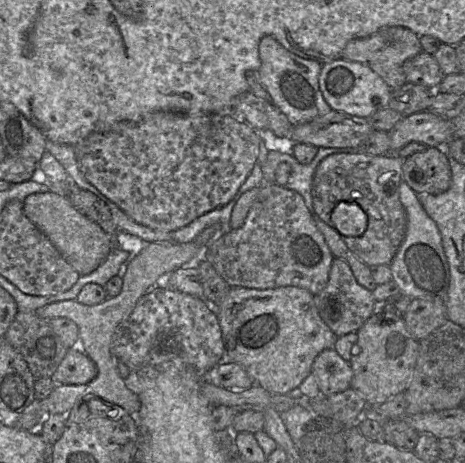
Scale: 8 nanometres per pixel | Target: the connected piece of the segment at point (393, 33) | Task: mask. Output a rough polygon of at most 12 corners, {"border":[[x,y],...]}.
{"border":[[385,27],[349,41],[342,58],[369,66],[391,88],[403,63],[422,52],[419,37]]}

